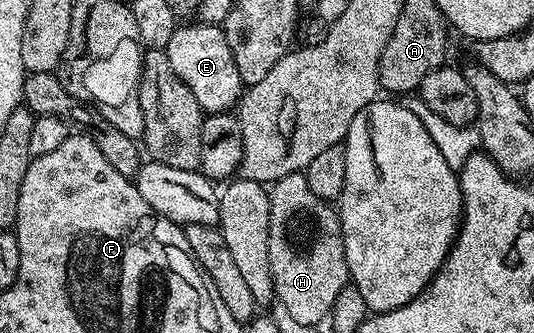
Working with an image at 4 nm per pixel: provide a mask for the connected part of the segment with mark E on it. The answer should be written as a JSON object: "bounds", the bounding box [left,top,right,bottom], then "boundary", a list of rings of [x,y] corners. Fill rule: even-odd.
{"bounds":[164,22,243,112],"boundary":[[[200,22],[182,23],[171,34],[171,42],[164,48],[167,58],[171,58],[171,66],[183,82],[199,98],[201,111],[211,112],[230,111],[238,103],[243,91],[239,78],[239,66],[235,66],[235,54],[231,54],[231,46],[227,46],[224,27],[216,24],[203,24]]]}

